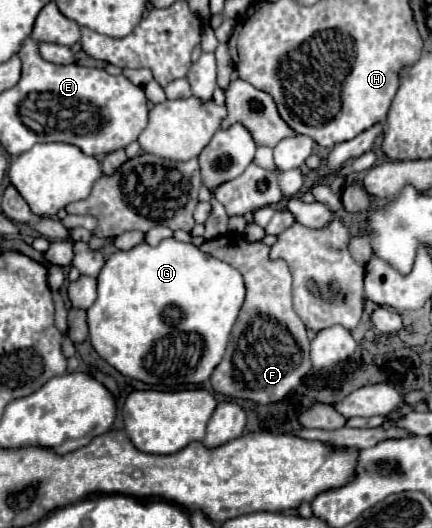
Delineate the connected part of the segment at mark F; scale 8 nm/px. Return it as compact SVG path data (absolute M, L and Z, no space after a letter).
M227 233L219 239L205 241L201 251L233 265L243 275L247 287L247 297L231 331L225 357L211 375L213 391L261 405L281 401L311 371L307 329L291 303L289 267L281 259L269 259L269 245L251 243L239 233Z

